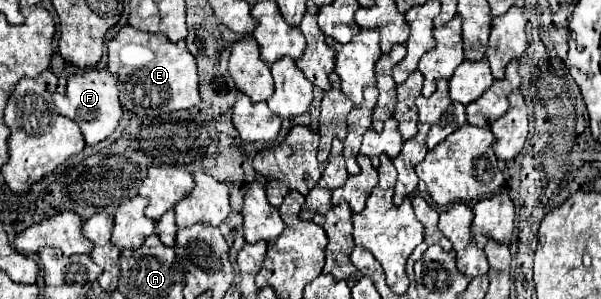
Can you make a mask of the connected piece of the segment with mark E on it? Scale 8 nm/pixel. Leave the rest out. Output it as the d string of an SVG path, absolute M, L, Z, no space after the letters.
M130 25L122 27L116 39L108 43L108 71L122 79L120 101L136 115L156 117L200 103L194 55L186 47L170 43L162 33L142 33Z

